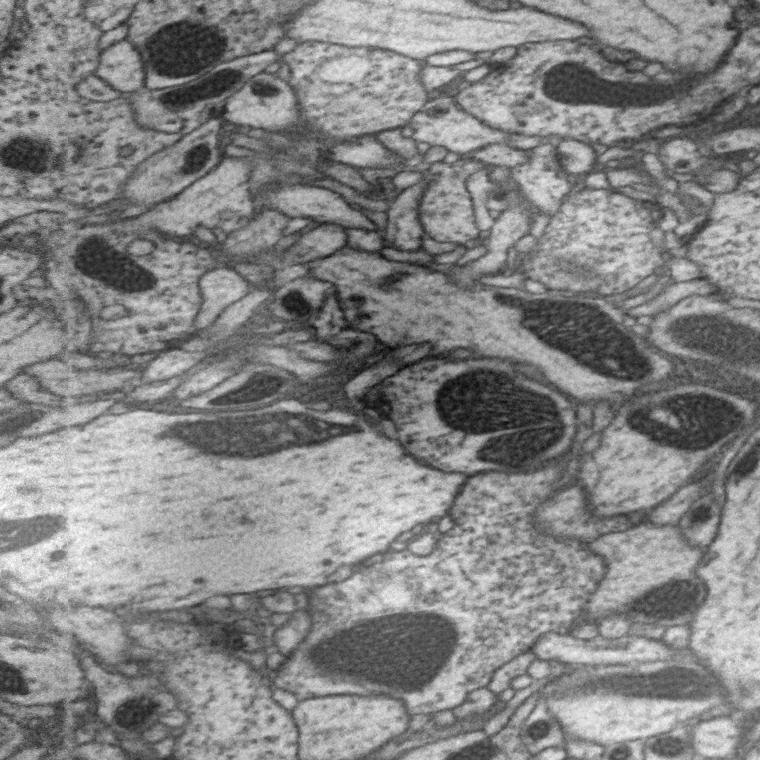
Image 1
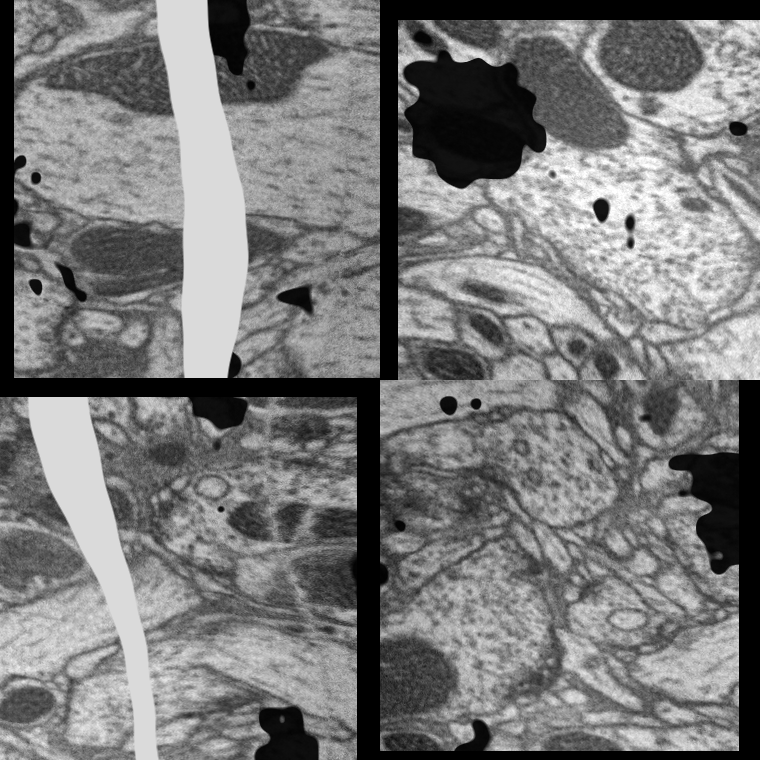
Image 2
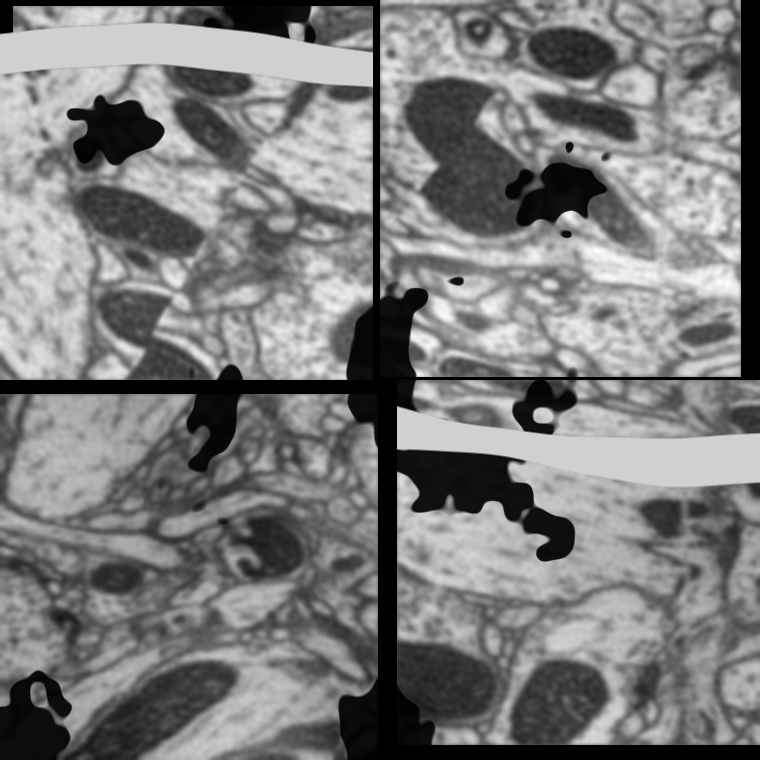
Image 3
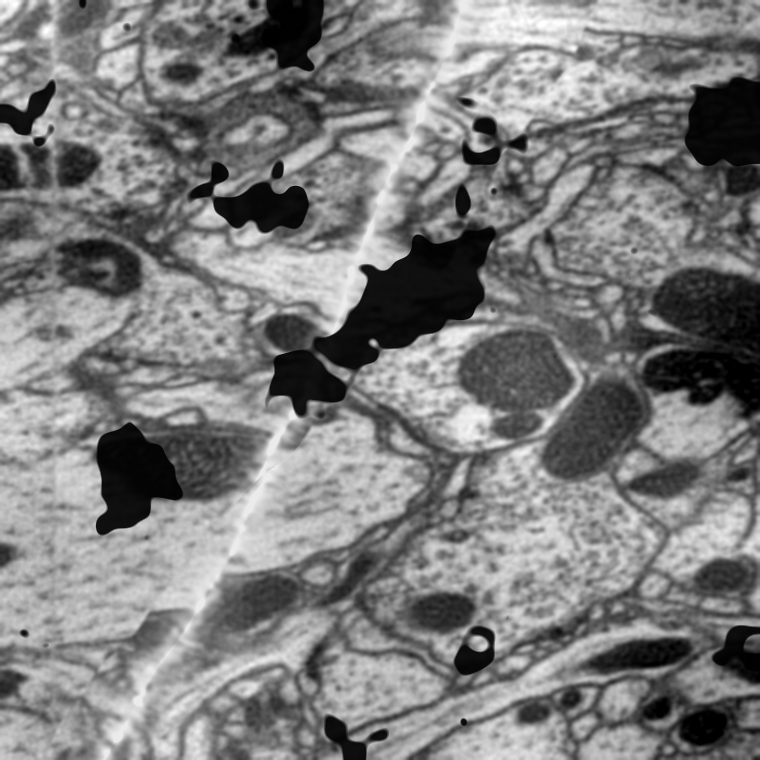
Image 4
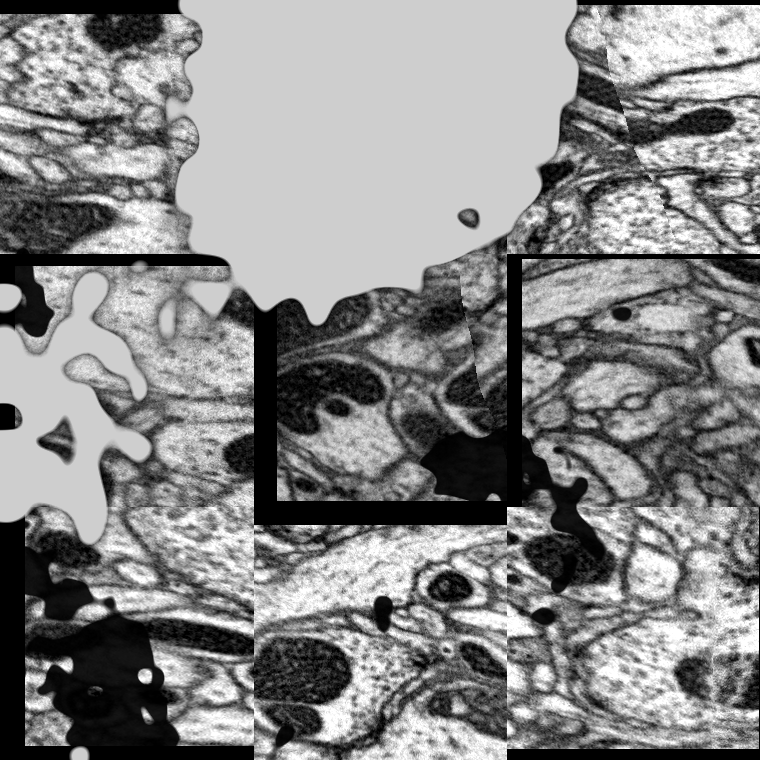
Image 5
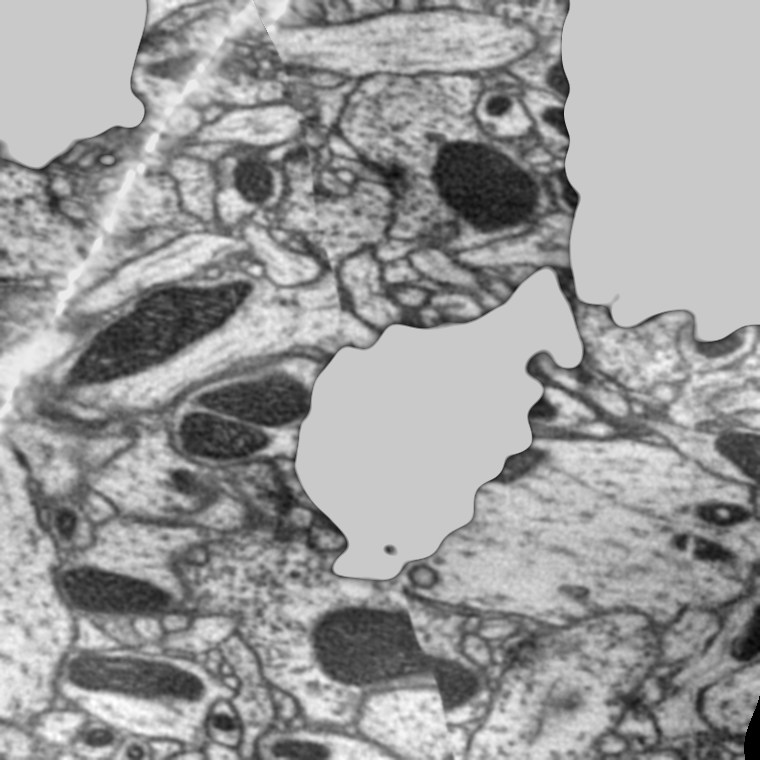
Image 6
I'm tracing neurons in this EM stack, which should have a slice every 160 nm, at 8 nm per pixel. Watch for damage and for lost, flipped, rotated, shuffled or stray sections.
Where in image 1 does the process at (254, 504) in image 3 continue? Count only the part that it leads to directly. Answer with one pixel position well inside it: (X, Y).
(443, 123)

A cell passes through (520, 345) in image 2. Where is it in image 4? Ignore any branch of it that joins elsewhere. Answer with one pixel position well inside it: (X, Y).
(620, 701)

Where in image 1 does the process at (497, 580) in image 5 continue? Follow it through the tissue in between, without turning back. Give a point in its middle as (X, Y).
(221, 287)

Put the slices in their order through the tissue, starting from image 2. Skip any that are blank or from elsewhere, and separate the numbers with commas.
2, 4, 5, 1, 6, 3

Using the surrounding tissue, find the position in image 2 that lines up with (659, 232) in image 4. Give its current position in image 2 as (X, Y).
(450, 620)

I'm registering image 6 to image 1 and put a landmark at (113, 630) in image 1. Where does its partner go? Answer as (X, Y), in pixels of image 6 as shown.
(647, 656)

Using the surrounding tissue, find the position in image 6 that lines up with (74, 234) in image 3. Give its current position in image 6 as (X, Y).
(66, 616)

